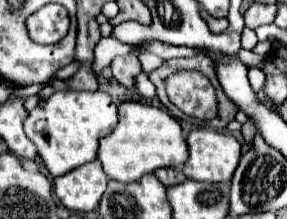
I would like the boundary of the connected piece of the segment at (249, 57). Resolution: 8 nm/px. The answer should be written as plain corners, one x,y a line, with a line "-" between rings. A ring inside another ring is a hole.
240,50
240,52
238,52
238,58
242,58
242,62
244,62
248,68
258,68
258,70
262,70
262,72
264,72
264,68
266,68
266,58
260,56
260,54
254,54
254,52
250,52
250,50

